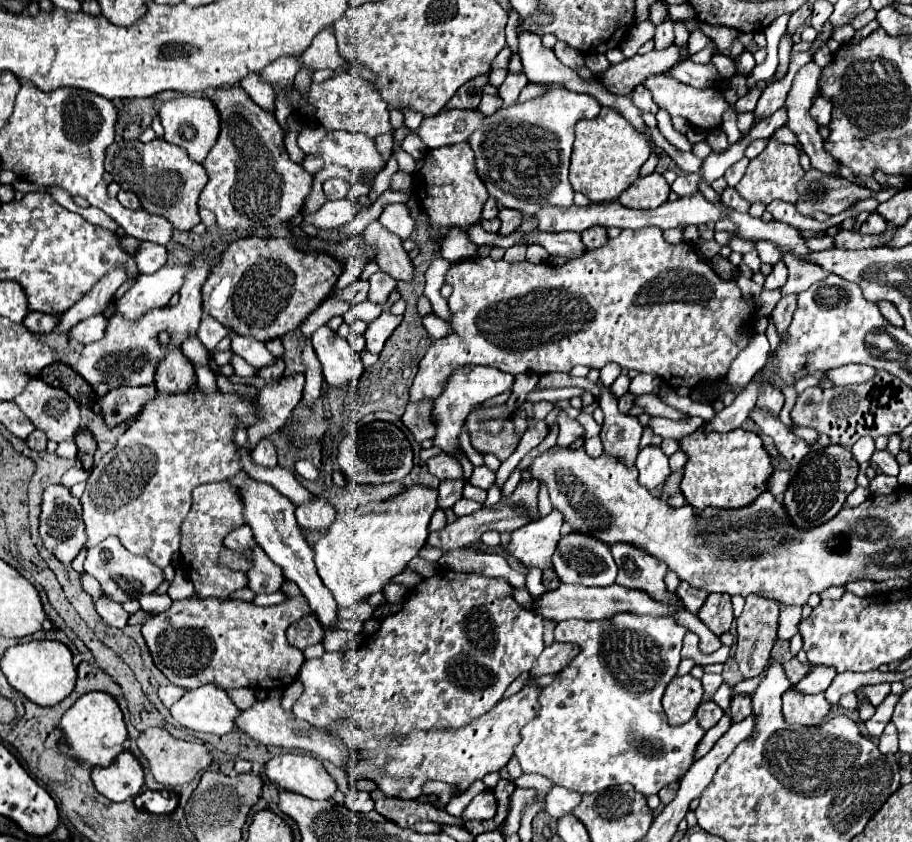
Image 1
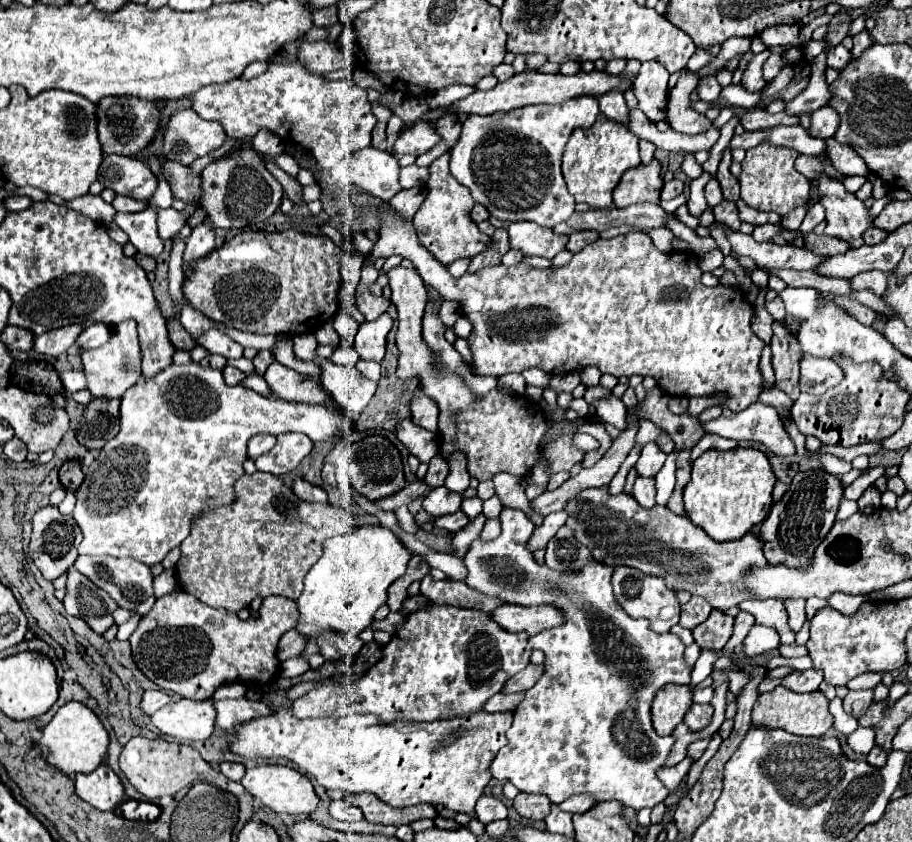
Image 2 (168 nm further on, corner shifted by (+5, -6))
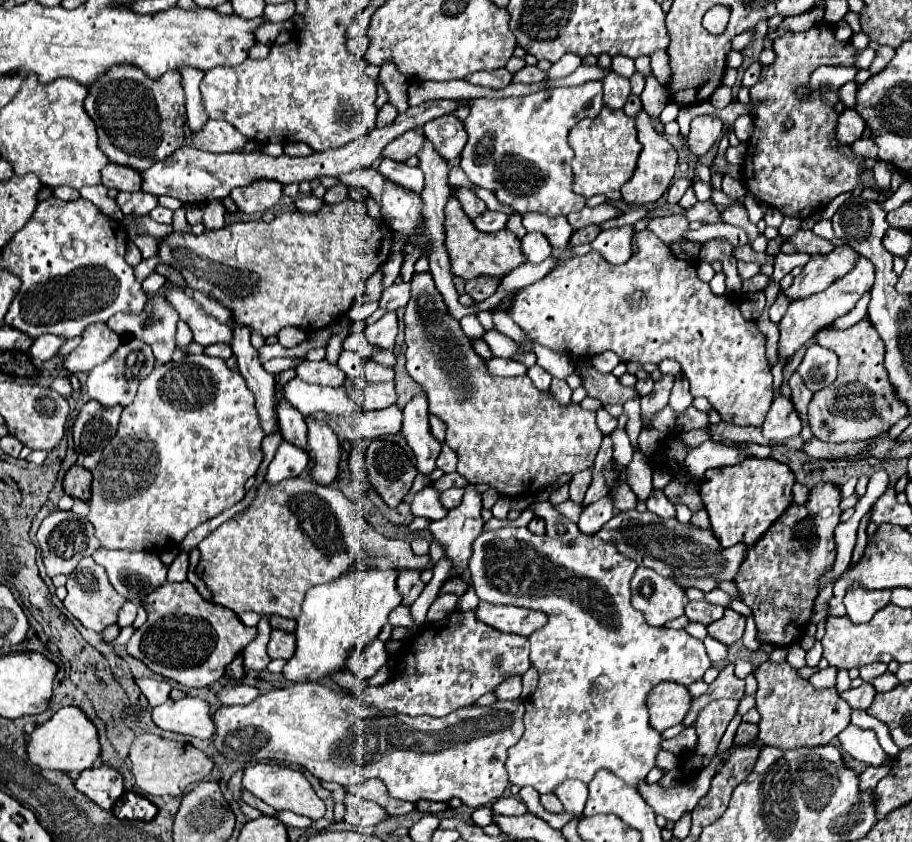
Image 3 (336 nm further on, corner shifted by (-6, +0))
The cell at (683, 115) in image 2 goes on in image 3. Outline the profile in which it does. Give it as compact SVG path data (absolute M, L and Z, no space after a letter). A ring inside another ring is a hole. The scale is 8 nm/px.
M699 115L691 121L691 133L687 137L687 149L695 155L701 157L705 155L715 141L719 139L723 129L723 121L715 115Z

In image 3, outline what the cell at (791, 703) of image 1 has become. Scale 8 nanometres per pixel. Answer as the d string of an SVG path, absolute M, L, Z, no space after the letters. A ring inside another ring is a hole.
M767 659L755 669L755 679L759 685L755 707L761 713L759 741L763 745L779 749L827 745L851 721L851 707L839 697L835 687L815 689L807 679L799 677L799 673L787 661L773 663Z

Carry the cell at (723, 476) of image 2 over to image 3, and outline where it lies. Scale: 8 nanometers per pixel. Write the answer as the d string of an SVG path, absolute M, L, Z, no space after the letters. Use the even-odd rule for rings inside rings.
M749 457L733 467L709 469L699 493L709 513L713 535L719 539L721 547L731 547L735 543L745 543L747 547L755 545L793 503L793 483L795 475L791 469L775 459Z

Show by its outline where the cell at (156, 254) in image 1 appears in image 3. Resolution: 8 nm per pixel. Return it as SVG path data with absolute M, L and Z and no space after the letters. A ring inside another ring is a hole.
M152 272L142 283L142 290L146 293L154 294L156 293L165 283L167 279L157 273Z

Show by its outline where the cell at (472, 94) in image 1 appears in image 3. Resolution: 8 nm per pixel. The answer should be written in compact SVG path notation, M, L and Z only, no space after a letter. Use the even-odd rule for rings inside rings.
M455 115L437 117L423 127L425 137L433 141L435 149L449 159L449 163L457 163L459 155L467 143L467 133L463 129L463 123Z

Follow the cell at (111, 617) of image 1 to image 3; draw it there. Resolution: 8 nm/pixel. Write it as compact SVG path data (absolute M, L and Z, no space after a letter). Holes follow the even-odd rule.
M85 557L85 559L79 561L77 569L67 577L67 585L65 585L65 587L67 587L67 597L63 599L65 609L67 609L75 619L79 619L83 627L93 629L93 631L97 631L97 633L101 633L107 625L117 623L117 613L119 613L119 609L123 607L123 603L127 601L125 597L121 597L121 595L113 589L113 585L111 585L109 579L107 579L105 569L103 569L101 565L97 565L97 563L93 561L93 557Z

